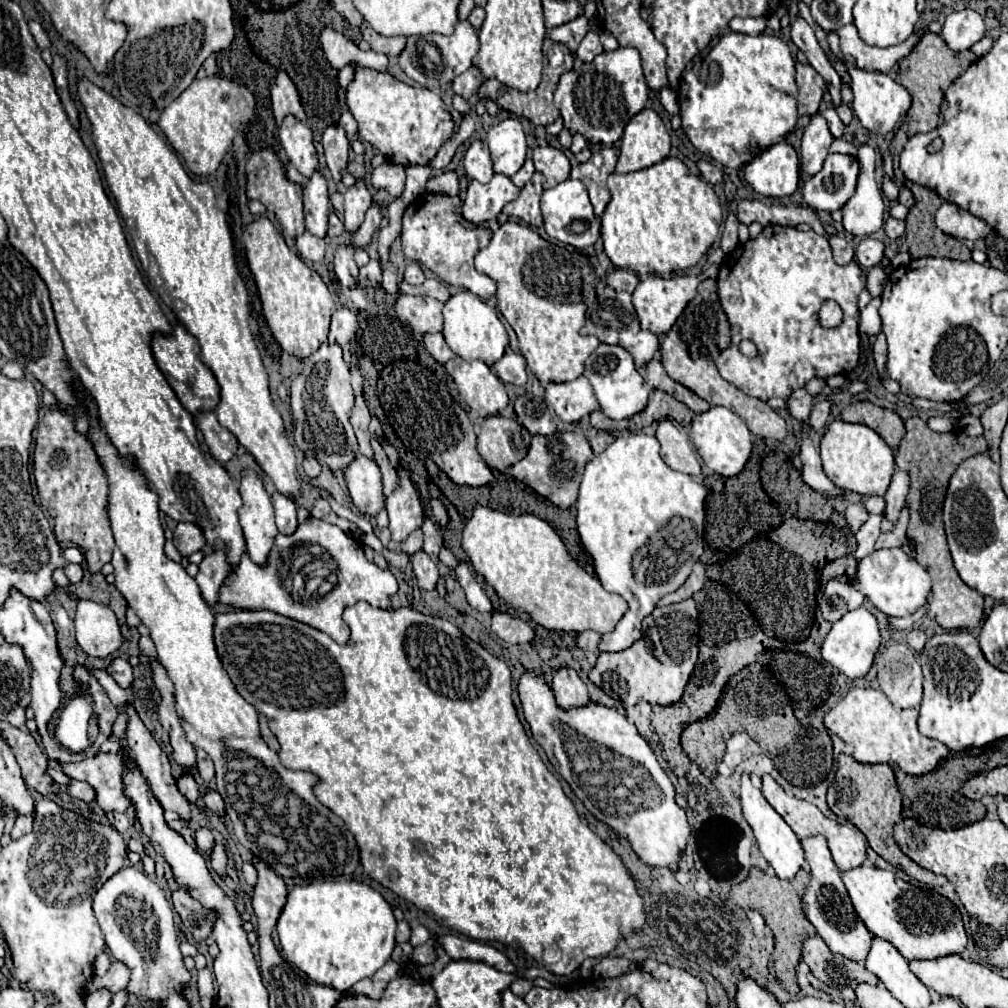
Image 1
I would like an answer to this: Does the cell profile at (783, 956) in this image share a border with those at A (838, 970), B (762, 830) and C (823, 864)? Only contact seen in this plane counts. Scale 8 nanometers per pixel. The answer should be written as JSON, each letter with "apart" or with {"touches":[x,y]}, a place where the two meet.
{"A":{"touches":[803,943]},"B":{"touches":[793,877]},"C":{"touches":[802,904]}}

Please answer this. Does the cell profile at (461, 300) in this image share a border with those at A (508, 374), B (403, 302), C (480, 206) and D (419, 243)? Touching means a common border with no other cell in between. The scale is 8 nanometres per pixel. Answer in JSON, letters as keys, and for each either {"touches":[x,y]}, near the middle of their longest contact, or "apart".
{"A":{"touches":[501,356]},"B":{"touches":[442,317]},"C":"apart","D":{"touches":[473,294]}}

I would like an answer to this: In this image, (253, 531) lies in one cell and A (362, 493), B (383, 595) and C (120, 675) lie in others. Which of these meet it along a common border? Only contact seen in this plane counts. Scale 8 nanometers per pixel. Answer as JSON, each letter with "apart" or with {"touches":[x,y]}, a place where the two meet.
{"A":"apart","B":{"touches":[268,555]},"C":"apart"}

